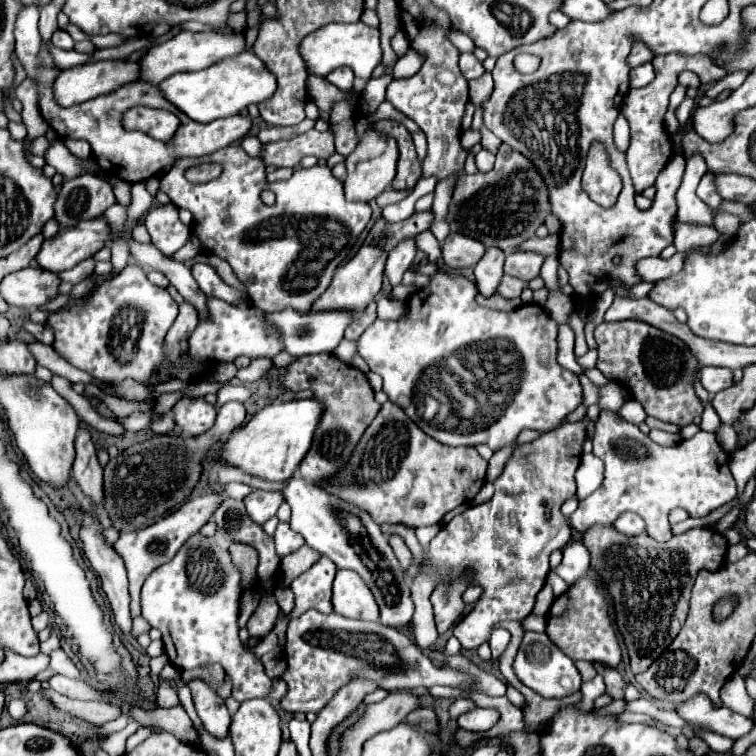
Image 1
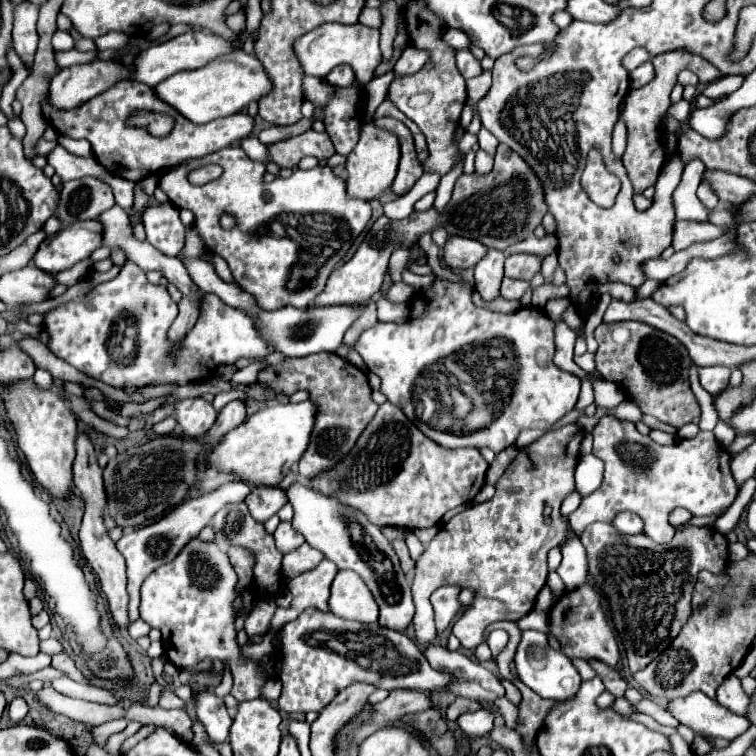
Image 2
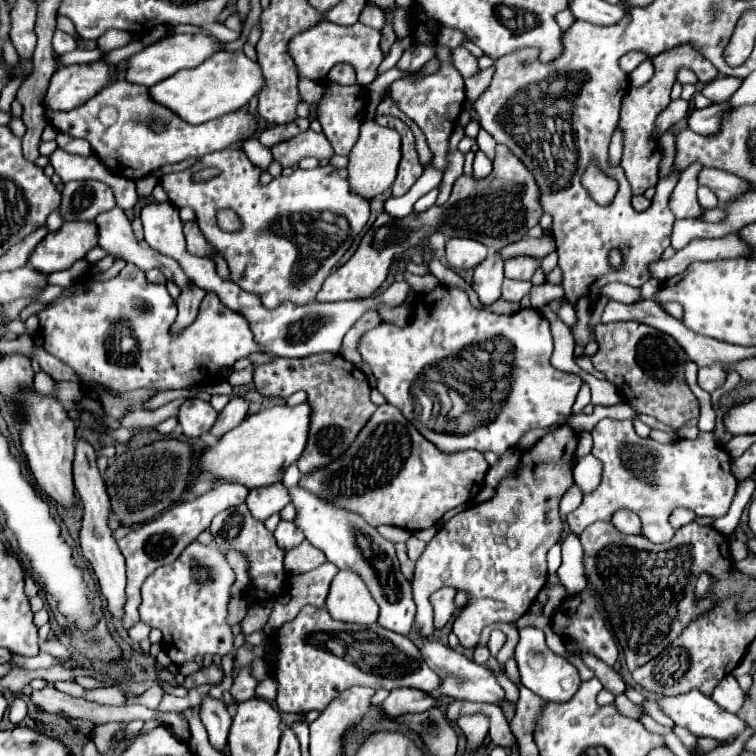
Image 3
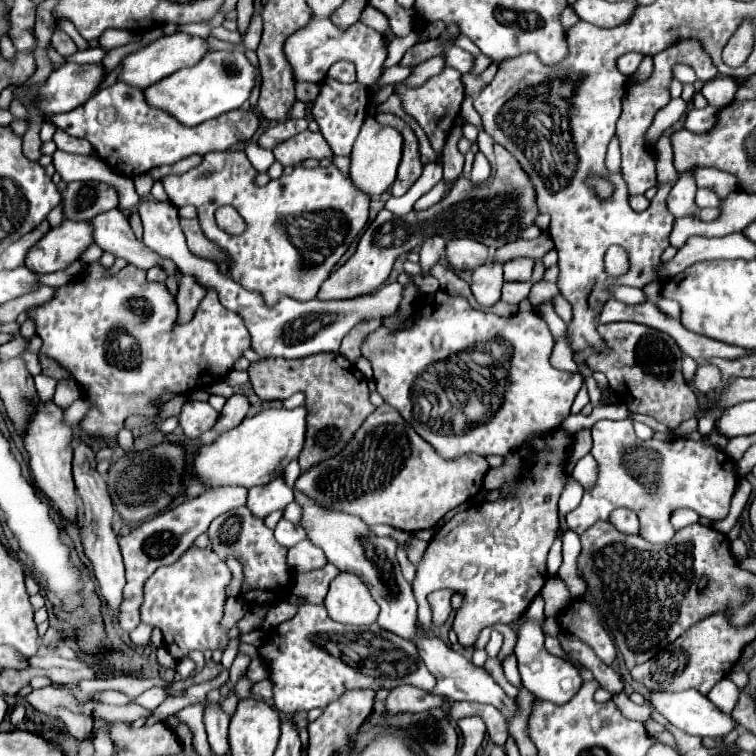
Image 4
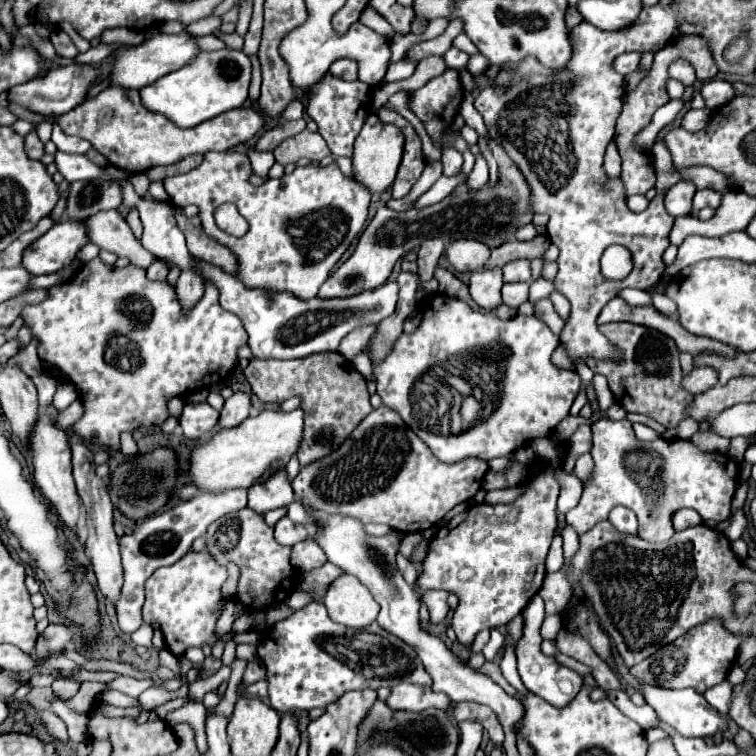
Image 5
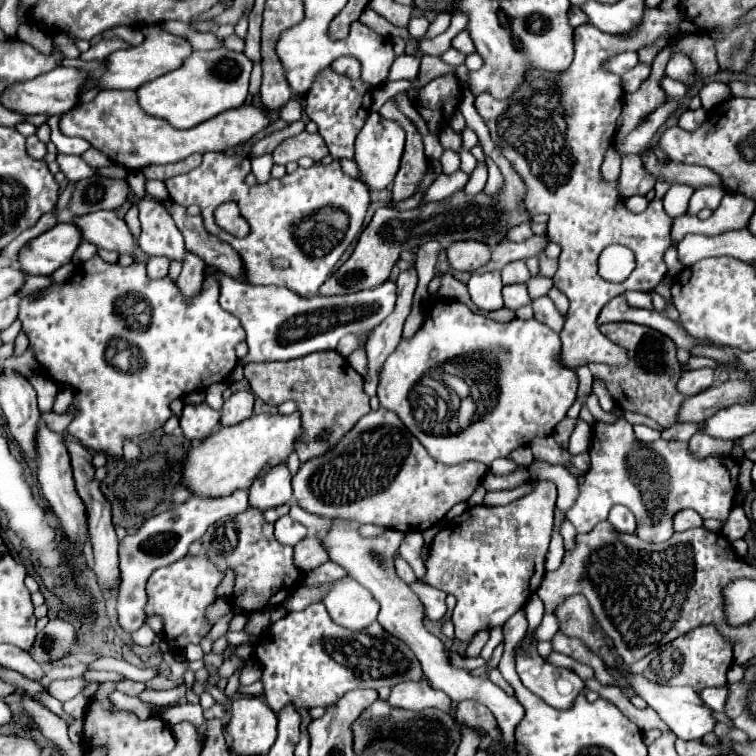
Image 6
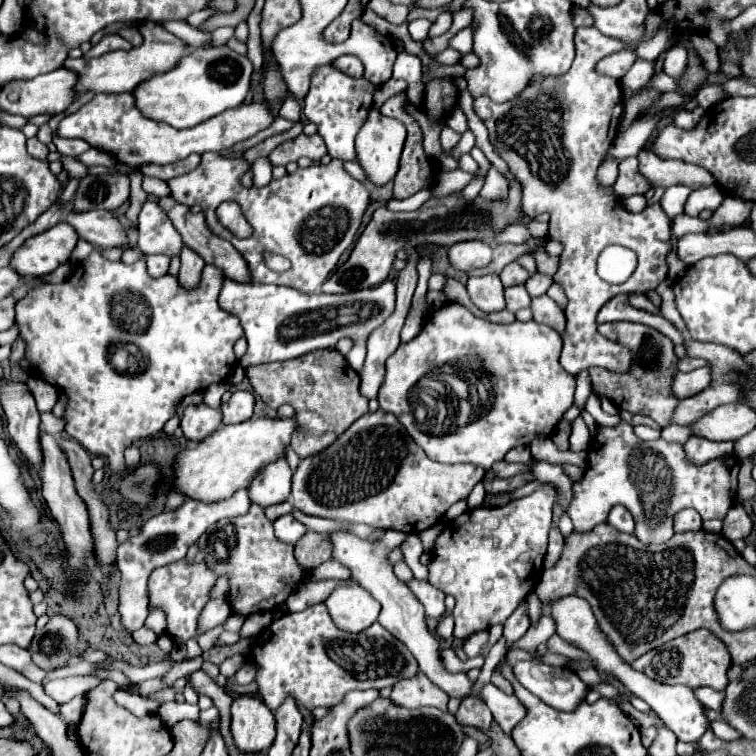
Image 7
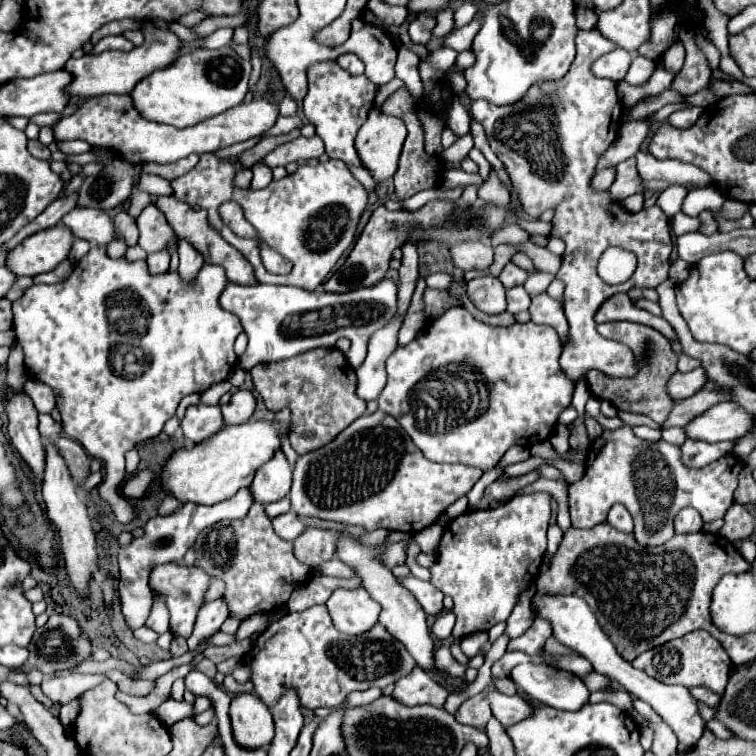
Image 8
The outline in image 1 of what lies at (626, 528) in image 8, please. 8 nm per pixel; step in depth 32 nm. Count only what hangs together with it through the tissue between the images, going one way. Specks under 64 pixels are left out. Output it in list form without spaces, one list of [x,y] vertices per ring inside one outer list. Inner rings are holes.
[[[624,512],[614,522],[614,528],[624,536],[638,536],[638,534],[644,534],[644,520],[640,520],[640,516],[632,512]]]

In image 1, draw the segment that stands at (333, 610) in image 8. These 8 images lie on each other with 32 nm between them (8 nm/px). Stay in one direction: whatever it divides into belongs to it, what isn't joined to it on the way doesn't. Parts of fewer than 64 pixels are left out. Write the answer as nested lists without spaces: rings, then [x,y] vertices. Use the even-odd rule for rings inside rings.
[[[352,570],[336,572],[336,580],[332,586],[332,608],[336,614],[346,618],[366,622],[378,620],[378,604],[370,588]]]

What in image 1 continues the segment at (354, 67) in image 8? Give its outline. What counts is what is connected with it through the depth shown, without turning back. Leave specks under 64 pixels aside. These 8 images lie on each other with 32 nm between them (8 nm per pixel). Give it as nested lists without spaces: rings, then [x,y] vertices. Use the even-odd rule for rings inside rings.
[[[342,66],[342,68],[332,70],[332,72],[326,76],[326,80],[332,82],[334,86],[338,86],[340,90],[350,90],[350,88],[352,88],[352,82],[354,82],[354,72],[352,72],[348,66]]]

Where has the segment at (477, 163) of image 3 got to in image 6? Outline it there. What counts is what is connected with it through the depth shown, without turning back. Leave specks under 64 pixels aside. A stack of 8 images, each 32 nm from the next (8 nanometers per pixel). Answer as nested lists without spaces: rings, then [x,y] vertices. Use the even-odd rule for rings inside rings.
[[[478,164],[476,166],[476,170],[470,174],[470,182],[466,184],[466,188],[464,188],[464,192],[468,194],[468,196],[476,196],[478,192],[482,192],[482,188],[484,188],[484,184],[486,184],[486,166],[484,164]]]

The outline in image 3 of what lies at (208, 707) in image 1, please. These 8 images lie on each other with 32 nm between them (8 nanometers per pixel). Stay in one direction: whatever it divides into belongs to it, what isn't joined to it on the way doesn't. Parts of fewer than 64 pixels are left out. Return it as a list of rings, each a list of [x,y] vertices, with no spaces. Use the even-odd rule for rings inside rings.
[[[206,696],[200,704],[200,718],[202,718],[202,722],[208,730],[210,744],[218,752],[224,752],[224,748],[228,746],[228,728],[230,728],[230,722],[232,722],[230,714],[226,712],[224,702]]]

